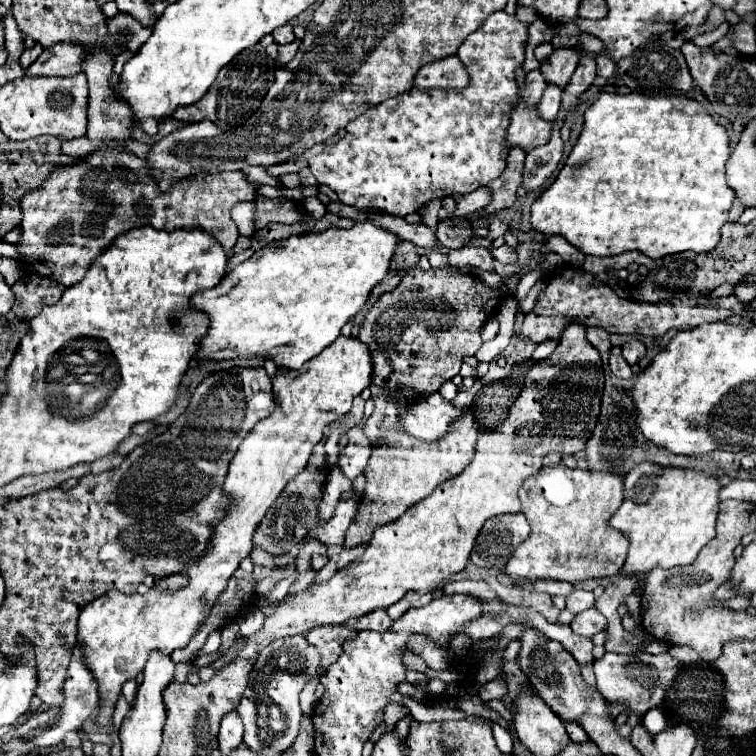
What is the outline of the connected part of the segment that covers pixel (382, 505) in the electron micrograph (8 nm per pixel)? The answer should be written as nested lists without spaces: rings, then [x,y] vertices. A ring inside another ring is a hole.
[[[463,411],[463,419],[459,419],[459,423],[455,423],[455,427],[447,431],[441,443],[435,445],[417,441],[407,433],[389,431],[387,435],[389,435],[389,445],[375,447],[365,467],[367,487],[361,495],[357,515],[347,529],[345,547],[357,547],[361,543],[369,543],[375,527],[399,519],[411,505],[431,495],[437,485],[441,485],[451,477],[457,477],[473,459],[479,425],[473,417],[473,411]]]

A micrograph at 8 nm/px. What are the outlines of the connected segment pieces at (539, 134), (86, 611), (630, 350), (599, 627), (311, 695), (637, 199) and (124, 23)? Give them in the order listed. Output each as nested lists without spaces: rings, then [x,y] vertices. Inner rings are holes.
[[[517,103],[511,109],[509,127],[507,127],[507,149],[521,147],[523,151],[531,151],[549,141],[551,123],[539,119],[535,107],[529,109],[525,103]]]
[[[339,337],[327,351],[331,351],[331,361],[323,351],[301,369],[287,371],[285,377],[277,375],[273,379],[273,393],[279,399],[279,409],[259,421],[235,453],[223,487],[233,499],[233,505],[225,519],[215,527],[207,555],[183,569],[189,575],[189,585],[177,593],[155,591],[155,587],[149,589],[147,595],[109,591],[83,607],[77,623],[77,645],[99,687],[99,727],[111,725],[111,715],[121,697],[123,683],[135,679],[143,671],[153,651],[169,655],[175,649],[183,649],[205,623],[217,595],[227,587],[227,581],[241,559],[249,555],[255,525],[259,525],[287,481],[305,469],[311,449],[323,437],[323,429],[343,417],[351,409],[353,397],[369,387],[371,357],[359,339]]]
[[[631,339],[631,341],[623,343],[621,349],[623,349],[621,355],[623,355],[623,357],[627,359],[627,363],[631,363],[631,365],[635,365],[635,363],[645,355],[645,345],[643,345],[641,341],[637,341],[637,339]]]
[[[591,607],[591,609],[575,615],[575,619],[571,621],[569,627],[573,629],[573,633],[577,633],[581,637],[593,637],[595,633],[603,631],[603,623],[607,623],[603,619],[603,615],[599,615],[599,611],[593,611],[593,607]]]
[[[321,669],[317,670],[318,676],[311,679],[304,687],[300,694],[300,707],[304,715],[312,716],[315,710],[315,707],[318,703],[318,699],[315,696],[315,689],[319,684],[320,672]]]
[[[601,93],[601,97],[585,111],[583,115],[583,129],[573,145],[571,155],[567,157],[563,169],[559,171],[557,179],[541,193],[541,197],[531,207],[531,225],[535,231],[543,235],[561,235],[565,237],[575,249],[585,255],[597,257],[611,257],[625,251],[641,251],[651,259],[661,259],[667,255],[683,253],[683,251],[711,251],[719,243],[719,231],[727,223],[729,207],[735,199],[735,193],[725,183],[725,163],[729,159],[729,135],[725,127],[717,125],[713,117],[703,109],[701,103],[689,97],[647,97],[647,95],[615,95],[615,93]]]
[[[119,13],[107,19],[107,35],[95,45],[113,57],[123,51],[135,53],[147,41],[151,31],[153,29],[149,25],[141,25],[139,21],[135,21],[133,15]]]

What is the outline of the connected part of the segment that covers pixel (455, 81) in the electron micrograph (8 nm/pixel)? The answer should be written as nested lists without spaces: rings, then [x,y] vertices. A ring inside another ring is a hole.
[[[459,57],[439,59],[435,63],[427,63],[427,67],[419,69],[415,77],[415,87],[451,87],[451,89],[465,89],[469,85],[469,75],[465,65]]]

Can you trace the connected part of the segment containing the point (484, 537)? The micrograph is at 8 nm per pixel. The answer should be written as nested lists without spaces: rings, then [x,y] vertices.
[[[523,513],[495,515],[485,521],[477,543],[471,551],[471,561],[479,567],[503,569],[519,541],[527,539],[529,523]]]

